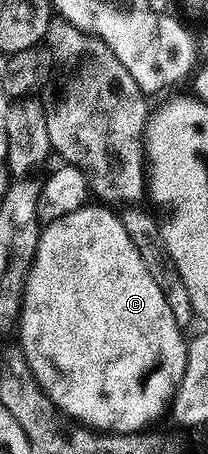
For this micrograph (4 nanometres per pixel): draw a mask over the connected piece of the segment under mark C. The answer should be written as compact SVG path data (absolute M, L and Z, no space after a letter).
M86 205L75 209L75 213L67 213L67 217L59 217L59 221L44 224L42 233L37 239L37 248L29 276L25 282L25 292L21 295L21 313L17 330L21 333L21 351L25 354L25 363L29 366L32 382L37 383L51 397L51 401L62 416L74 419L74 424L82 428L90 428L97 433L135 434L152 428L152 423L166 414L173 400L174 391L180 385L185 371L187 335L177 324L171 308L167 306L159 285L147 273L147 265L143 265L143 257L139 257L139 249L127 237L127 229L123 229L120 214L115 210L108 211L108 206Z

